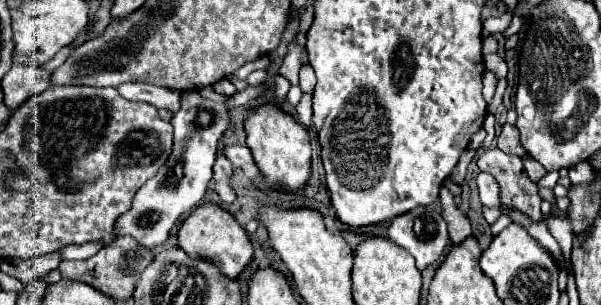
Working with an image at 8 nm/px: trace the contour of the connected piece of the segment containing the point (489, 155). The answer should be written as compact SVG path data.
M488 149L476 159L480 171L490 173L500 187L500 205L528 215L534 223L542 221L540 195L524 171L522 159L500 149Z

